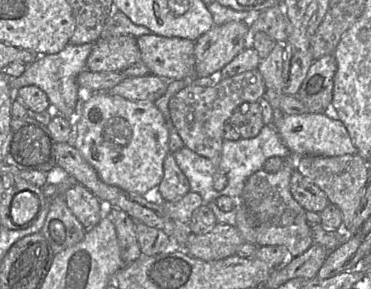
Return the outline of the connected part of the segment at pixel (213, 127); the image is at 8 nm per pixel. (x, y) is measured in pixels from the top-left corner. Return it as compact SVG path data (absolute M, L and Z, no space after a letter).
M258 69L218 81L213 86L187 85L169 101L171 123L184 145L195 153L214 159L221 156L224 126L234 110L244 102L257 102L265 97L265 83Z

